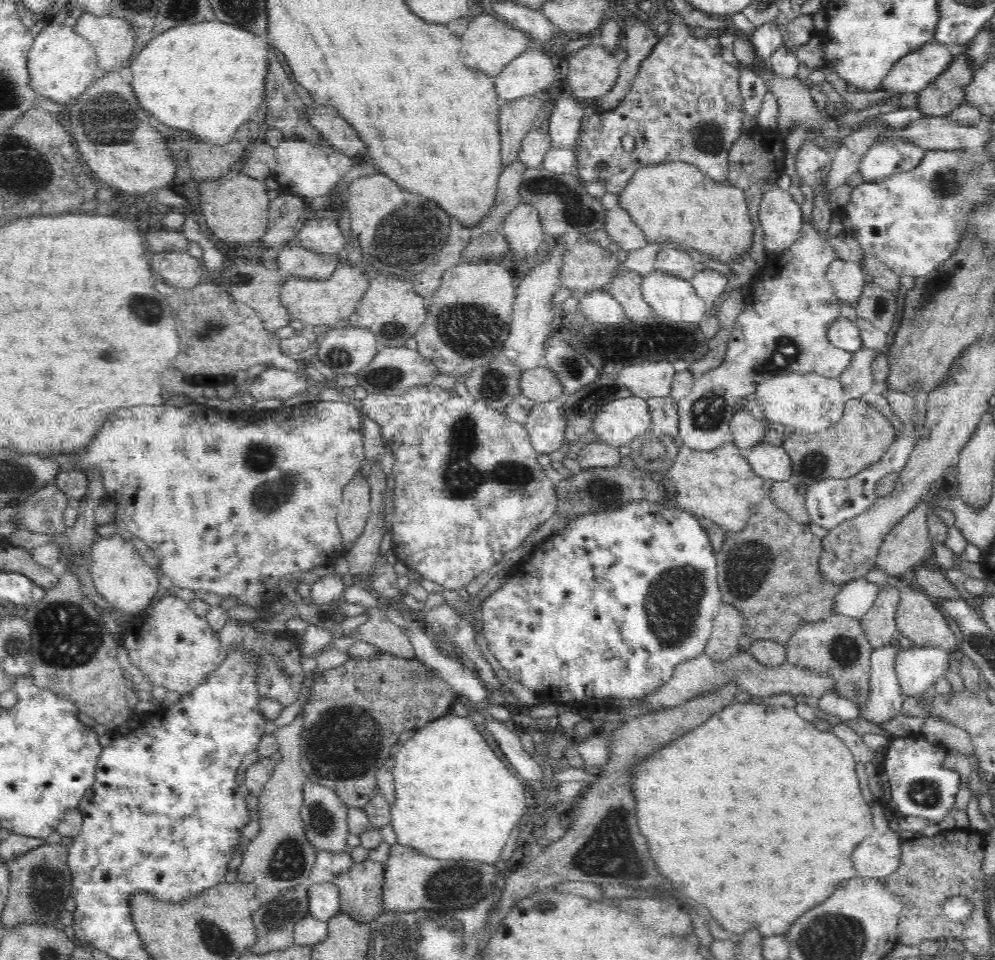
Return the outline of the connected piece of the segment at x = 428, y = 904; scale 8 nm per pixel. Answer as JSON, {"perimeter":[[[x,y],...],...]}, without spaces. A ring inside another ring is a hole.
{"perimeter":[[[395,843],[392,844],[390,856],[384,863],[381,912],[408,912],[418,908],[468,908],[486,898],[492,891],[498,892],[500,884],[499,863],[492,866],[470,859],[436,859],[412,847]]]}

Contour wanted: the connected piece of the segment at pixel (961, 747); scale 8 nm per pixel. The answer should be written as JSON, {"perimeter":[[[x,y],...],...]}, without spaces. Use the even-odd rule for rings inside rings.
{"perimeter":[[[928,716],[921,729],[924,738],[932,744],[942,746],[947,750],[961,752],[971,758],[975,754],[975,748],[968,733],[954,723]]]}

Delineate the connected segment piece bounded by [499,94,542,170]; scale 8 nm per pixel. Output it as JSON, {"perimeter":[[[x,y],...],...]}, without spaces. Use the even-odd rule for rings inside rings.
{"perimeter":[[[537,94],[502,103],[499,115],[502,170],[517,160],[522,142],[530,132],[541,105],[541,95]]]}

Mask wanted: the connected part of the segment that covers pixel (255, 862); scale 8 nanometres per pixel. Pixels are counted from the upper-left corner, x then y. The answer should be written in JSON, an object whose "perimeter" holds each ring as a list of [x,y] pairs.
{"perimeter":[[[299,713],[290,724],[278,728],[274,734],[281,760],[275,764],[270,780],[258,797],[260,830],[252,840],[244,842],[246,848],[242,852],[242,862],[236,871],[239,882],[255,884],[255,899],[260,905],[273,901],[292,887],[309,887],[312,884],[309,876],[317,857],[317,850],[306,838],[299,813],[303,803],[302,790],[308,784],[300,766],[300,738],[303,728],[303,715]]]}

